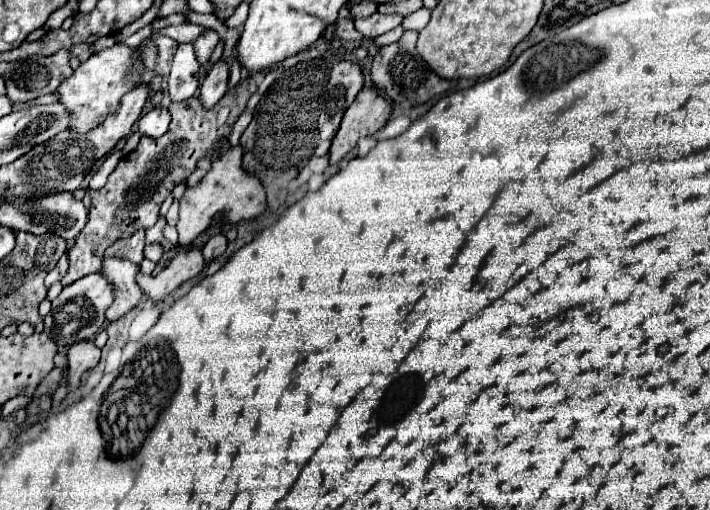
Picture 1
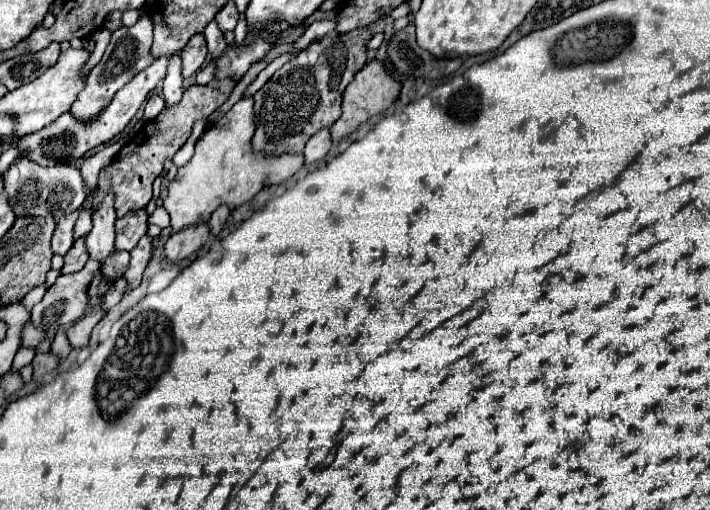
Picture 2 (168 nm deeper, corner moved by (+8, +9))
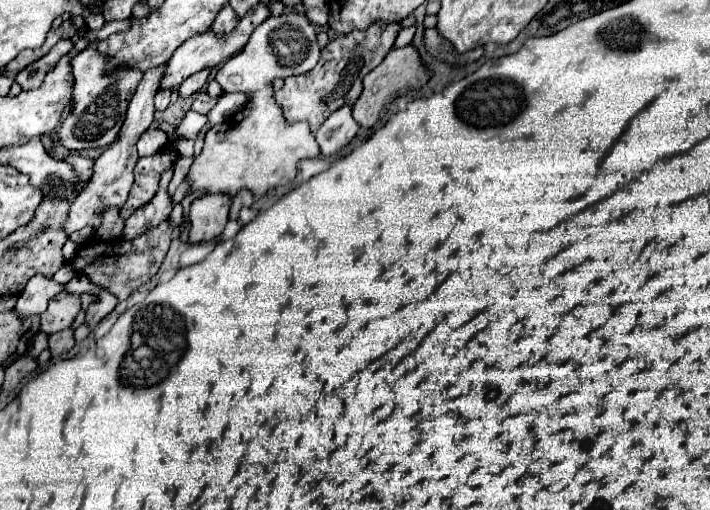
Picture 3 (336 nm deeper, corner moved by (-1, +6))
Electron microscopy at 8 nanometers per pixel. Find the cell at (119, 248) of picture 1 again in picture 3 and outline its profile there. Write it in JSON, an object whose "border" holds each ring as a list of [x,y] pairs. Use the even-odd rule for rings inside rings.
{"border":[[[171,170],[165,172],[165,176],[161,176],[161,184],[157,190],[157,196],[145,204],[143,208],[135,210],[127,220],[125,220],[125,228],[121,232],[123,240],[133,240],[137,236],[141,236],[143,232],[157,228],[161,222],[167,220],[167,216],[171,214],[173,206],[171,206],[171,198],[167,194],[167,184],[171,180]]]}

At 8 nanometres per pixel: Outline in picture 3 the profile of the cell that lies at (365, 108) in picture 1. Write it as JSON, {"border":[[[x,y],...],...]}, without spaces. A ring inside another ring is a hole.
{"border":[[[413,46],[393,48],[385,56],[385,60],[363,78],[363,92],[361,92],[359,100],[353,104],[355,122],[363,130],[369,130],[381,118],[381,110],[385,108],[387,100],[391,100],[395,96],[401,96],[405,92],[411,92],[411,90],[419,90],[421,86],[427,84],[427,80],[429,80],[429,70],[423,66],[423,62],[419,60],[419,54]]]}

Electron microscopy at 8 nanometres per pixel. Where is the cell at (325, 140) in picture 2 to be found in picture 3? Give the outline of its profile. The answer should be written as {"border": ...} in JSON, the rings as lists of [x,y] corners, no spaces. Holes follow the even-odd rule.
{"border":[[[351,106],[339,108],[337,112],[333,112],[333,116],[329,116],[321,124],[315,136],[321,148],[321,156],[329,158],[337,154],[343,146],[347,146],[357,136],[357,132],[359,132],[359,124],[351,116]]]}

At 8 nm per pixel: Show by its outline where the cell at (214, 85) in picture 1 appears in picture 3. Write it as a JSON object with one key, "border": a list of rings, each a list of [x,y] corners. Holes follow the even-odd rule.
{"border":[[[227,4],[225,8],[221,8],[221,12],[217,14],[217,18],[215,18],[215,22],[213,22],[213,26],[211,26],[211,30],[215,32],[215,36],[217,38],[223,38],[223,36],[227,36],[227,34],[231,34],[233,32],[233,28],[237,26],[237,16],[235,16],[235,12],[233,12],[233,8]]]}

